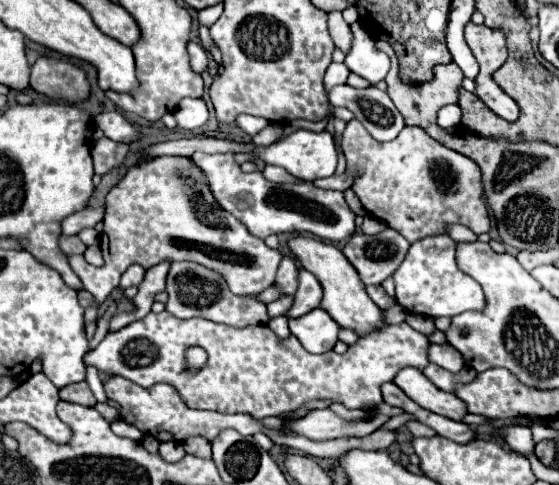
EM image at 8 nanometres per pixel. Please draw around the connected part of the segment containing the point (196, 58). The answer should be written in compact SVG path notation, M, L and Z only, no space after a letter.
M190 42L188 44L188 52L190 52L190 68L196 72L196 74L202 74L208 66L208 54L206 50L196 44L196 42Z

